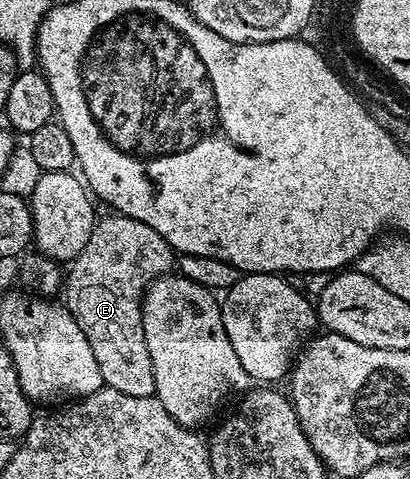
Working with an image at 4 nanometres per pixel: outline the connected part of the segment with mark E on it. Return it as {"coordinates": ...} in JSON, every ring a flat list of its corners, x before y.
{"coordinates":[[120,214,108,215,94,223,87,246,68,265,63,303,91,342,104,387,147,398,155,393,155,374,144,341,142,300,153,281,174,271,175,253,151,226]]}

